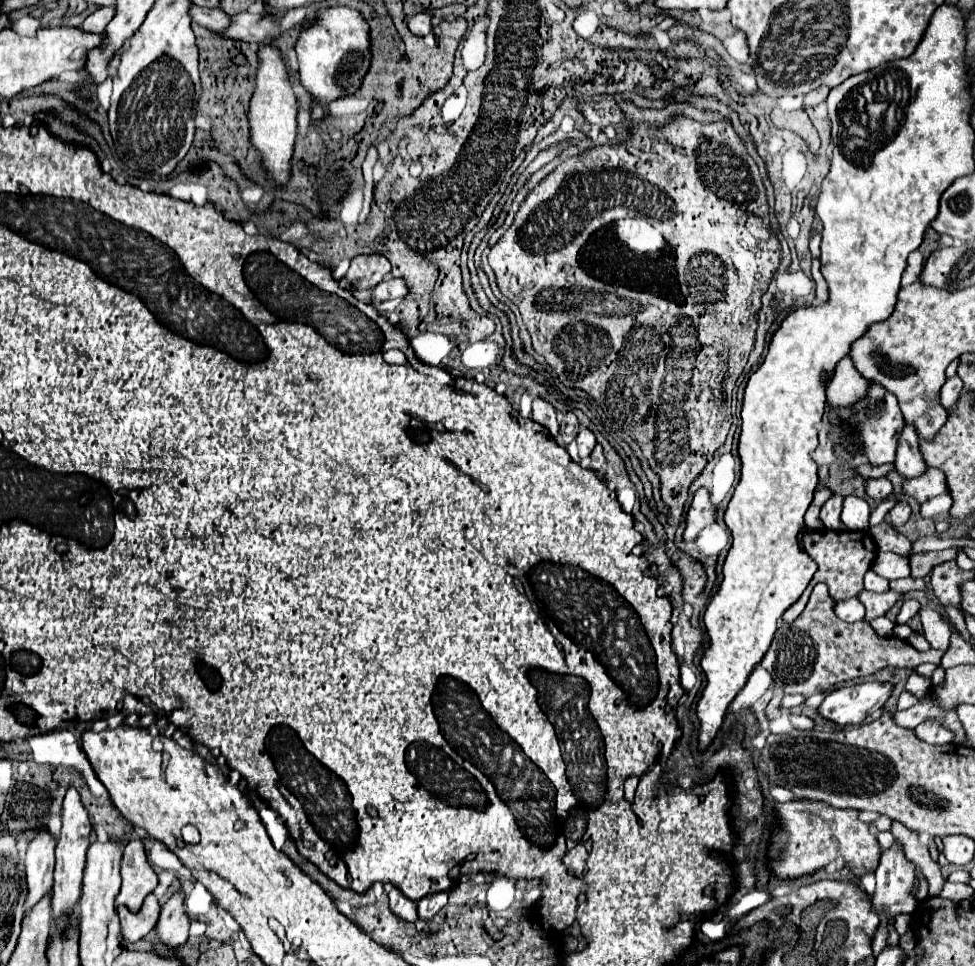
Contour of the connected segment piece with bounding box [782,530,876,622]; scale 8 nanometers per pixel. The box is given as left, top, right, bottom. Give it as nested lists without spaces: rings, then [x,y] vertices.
[[[816,530],[814,534],[806,534],[804,536],[804,548],[812,556],[812,560],[818,564],[818,570],[816,570],[814,578],[810,580],[808,588],[798,598],[798,602],[794,602],[794,606],[790,606],[784,612],[782,618],[786,622],[790,622],[790,620],[800,616],[800,612],[804,610],[804,606],[806,606],[806,602],[809,600],[810,592],[812,592],[818,582],[824,582],[828,586],[829,594],[835,601],[854,598],[864,588],[864,584],[862,584],[864,572],[872,566],[872,560],[876,556],[876,546],[874,546],[874,540],[870,538],[868,532],[842,532],[842,534],[834,534],[830,530]]]

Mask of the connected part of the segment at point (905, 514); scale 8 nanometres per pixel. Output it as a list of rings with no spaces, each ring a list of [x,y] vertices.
[[[898,502],[898,504],[890,510],[890,522],[892,522],[894,526],[906,524],[908,518],[910,518],[910,506],[904,504],[904,502]]]

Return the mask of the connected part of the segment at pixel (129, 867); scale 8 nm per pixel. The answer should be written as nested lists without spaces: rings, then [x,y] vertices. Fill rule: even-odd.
[[[132,840],[124,846],[120,874],[122,888],[116,896],[116,904],[124,904],[130,912],[136,912],[140,910],[144,898],[158,886],[156,872],[152,870],[140,840]]]

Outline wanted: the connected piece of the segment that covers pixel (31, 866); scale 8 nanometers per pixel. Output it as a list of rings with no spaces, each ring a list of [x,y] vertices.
[[[38,832],[28,846],[26,852],[28,896],[24,902],[26,914],[50,892],[54,872],[54,848],[56,840],[50,836],[50,832]]]

